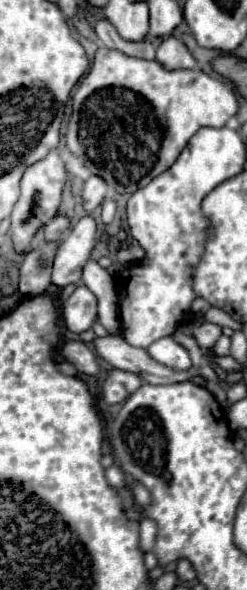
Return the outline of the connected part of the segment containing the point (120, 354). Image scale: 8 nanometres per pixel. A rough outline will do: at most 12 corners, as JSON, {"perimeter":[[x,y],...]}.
{"perimeter":[[95,336],[95,350],[111,366],[149,384],[187,382],[199,370],[157,364],[123,336]]}

